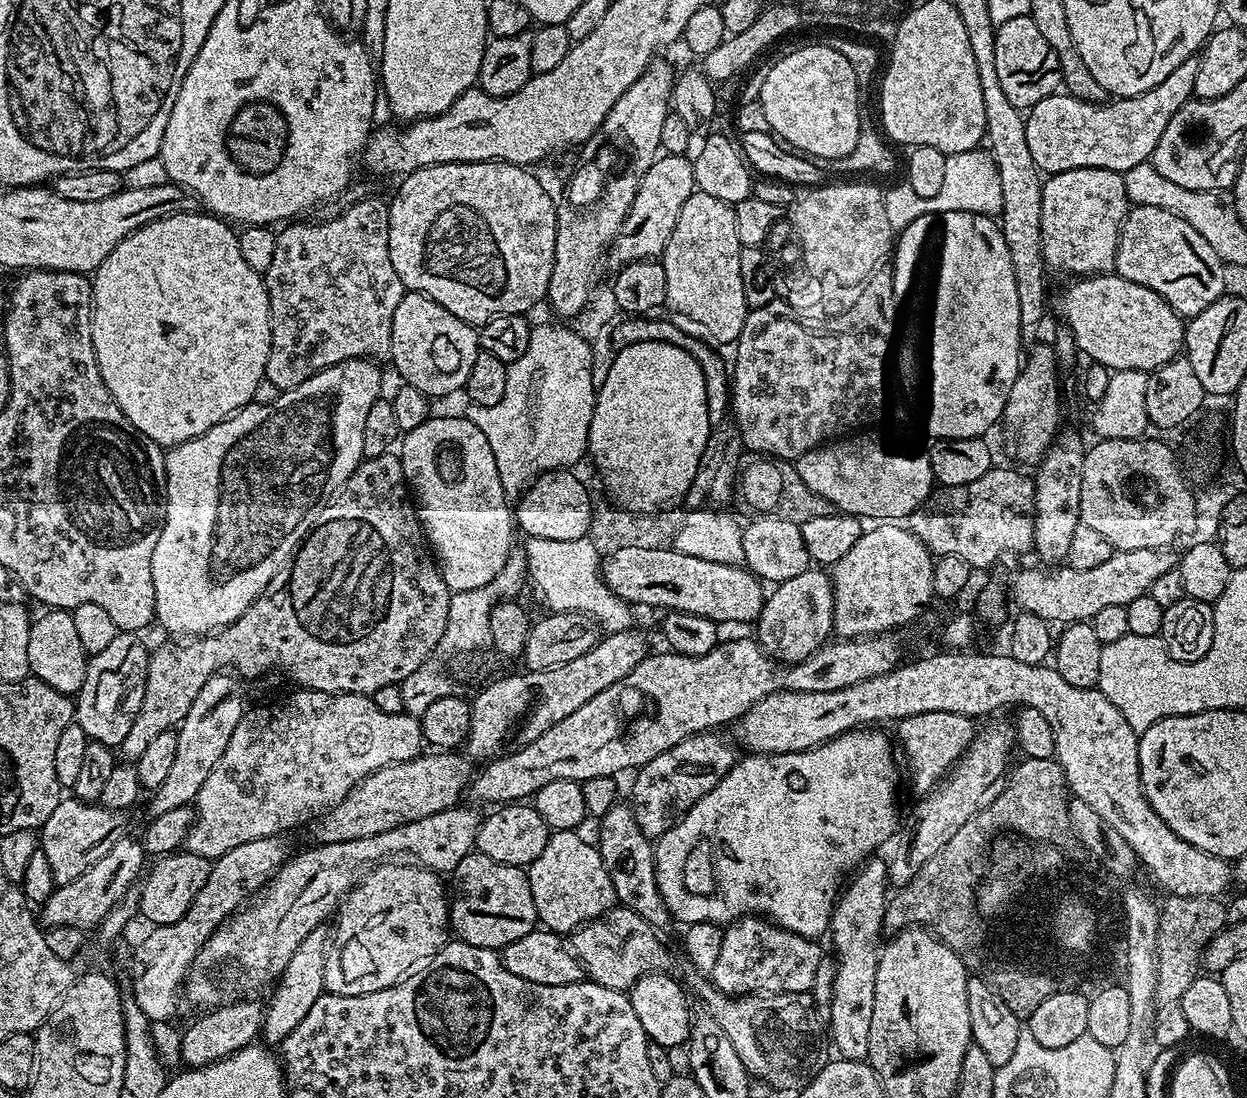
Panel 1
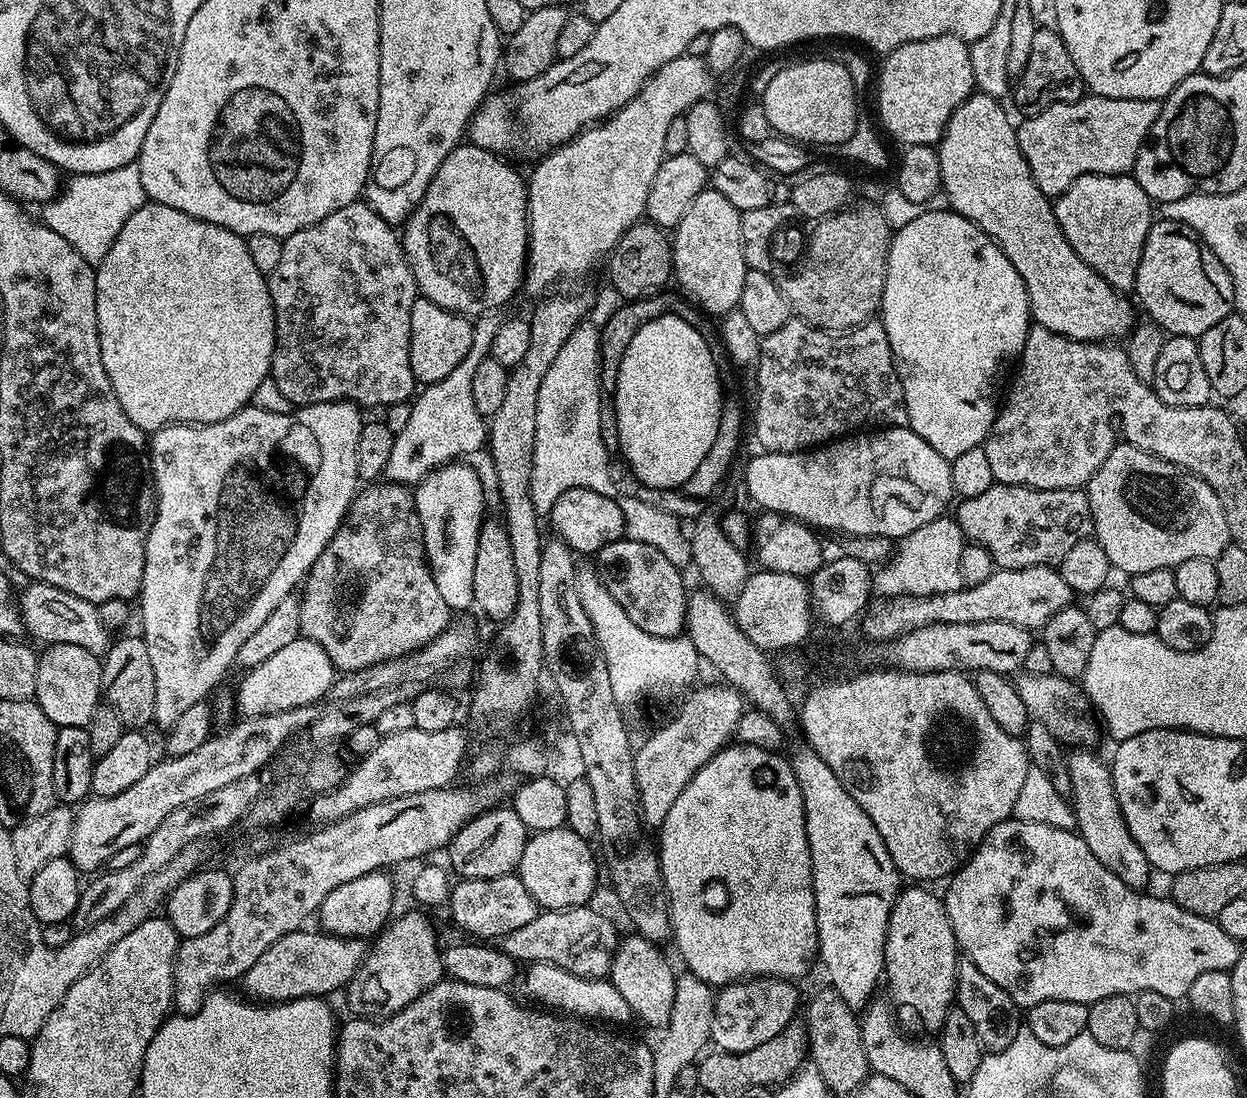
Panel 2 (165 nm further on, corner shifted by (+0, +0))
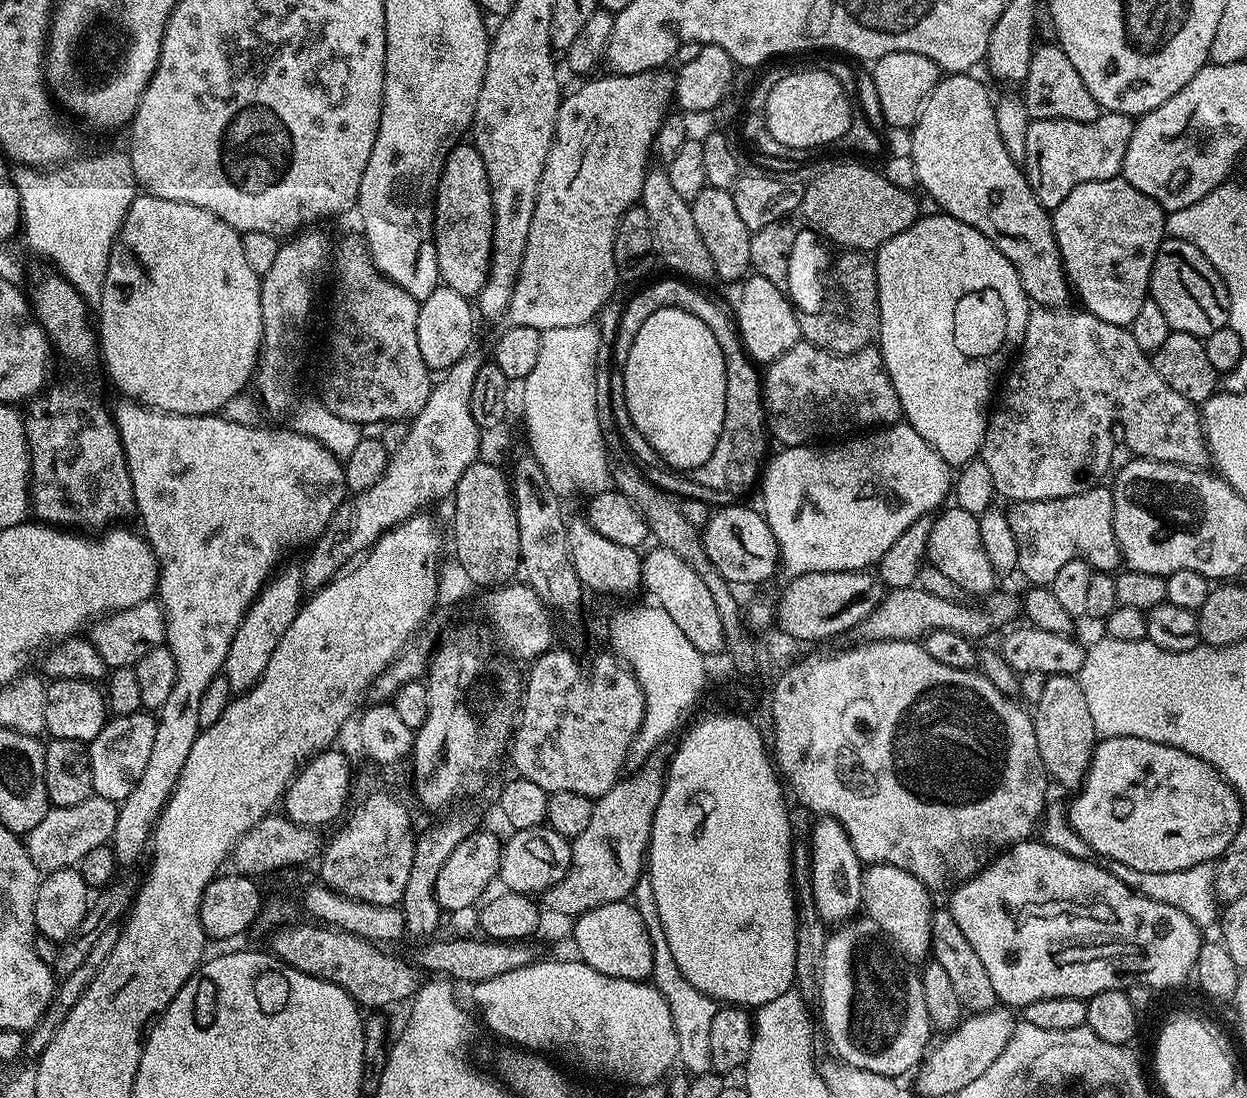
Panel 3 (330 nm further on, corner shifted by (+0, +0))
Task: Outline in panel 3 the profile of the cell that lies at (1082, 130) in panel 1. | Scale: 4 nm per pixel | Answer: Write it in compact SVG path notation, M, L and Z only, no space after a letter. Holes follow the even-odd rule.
M1104 112L1094 122L1032 120L1026 130L1026 158L1022 161L1038 202L1054 210L1082 182L1114 180L1124 171L1126 146L1130 146L1133 117L1121 112Z

